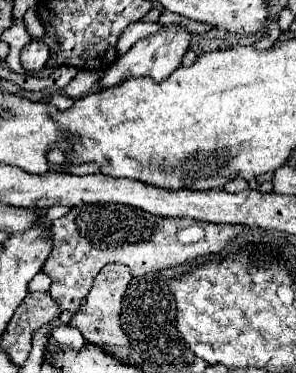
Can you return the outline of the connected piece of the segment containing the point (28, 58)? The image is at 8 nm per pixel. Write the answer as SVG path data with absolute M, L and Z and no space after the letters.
M35 39L21 49L21 65L25 71L39 71L49 59L49 47L43 39Z

